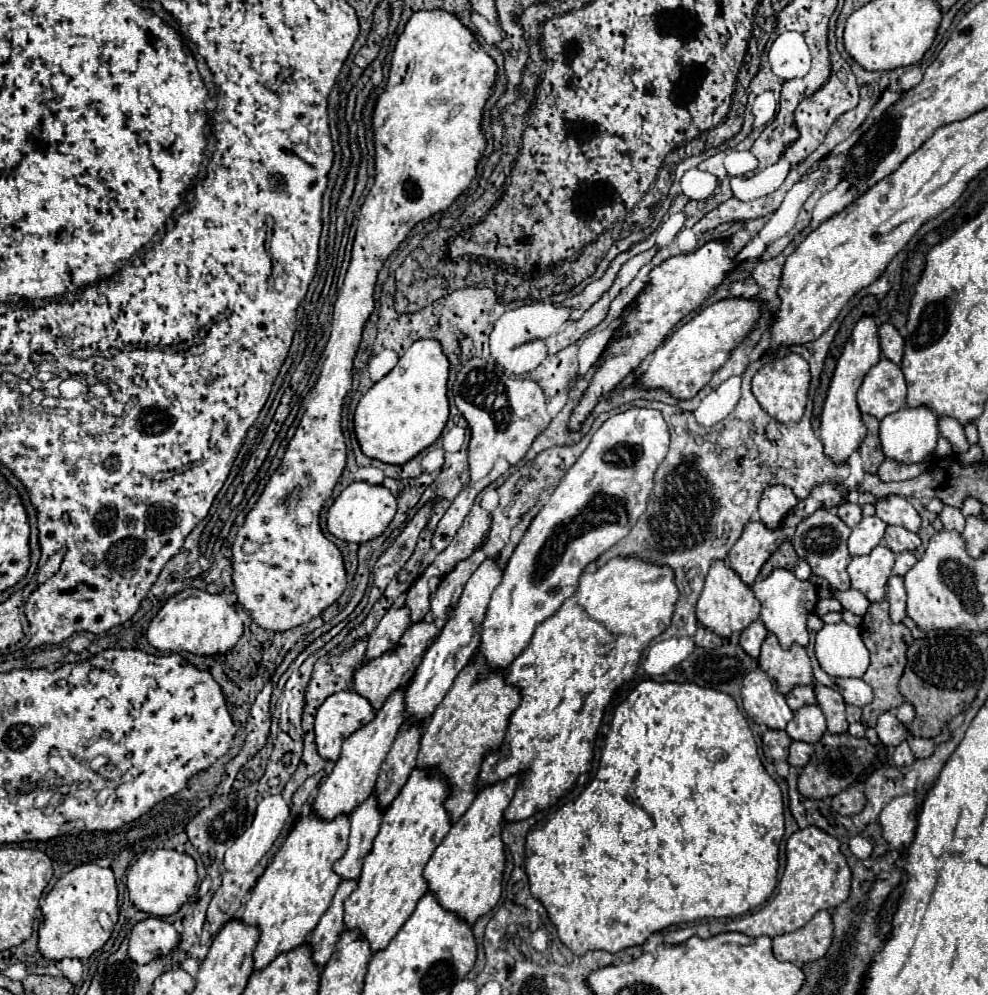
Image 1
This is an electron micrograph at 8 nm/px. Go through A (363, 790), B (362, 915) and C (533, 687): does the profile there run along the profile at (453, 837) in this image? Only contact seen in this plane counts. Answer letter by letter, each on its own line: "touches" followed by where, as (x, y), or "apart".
A: apart
B: touches (431, 855)
C: touches (514, 792)

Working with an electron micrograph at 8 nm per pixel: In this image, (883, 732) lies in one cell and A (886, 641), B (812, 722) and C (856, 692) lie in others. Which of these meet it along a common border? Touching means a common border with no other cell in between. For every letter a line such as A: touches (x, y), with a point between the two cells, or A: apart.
A: touches (881, 714)
B: apart
C: apart

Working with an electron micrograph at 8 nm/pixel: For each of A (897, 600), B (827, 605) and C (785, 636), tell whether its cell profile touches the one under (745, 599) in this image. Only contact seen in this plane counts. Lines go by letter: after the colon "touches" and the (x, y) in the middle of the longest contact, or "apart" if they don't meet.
A: apart
B: apart
C: touches (757, 600)

